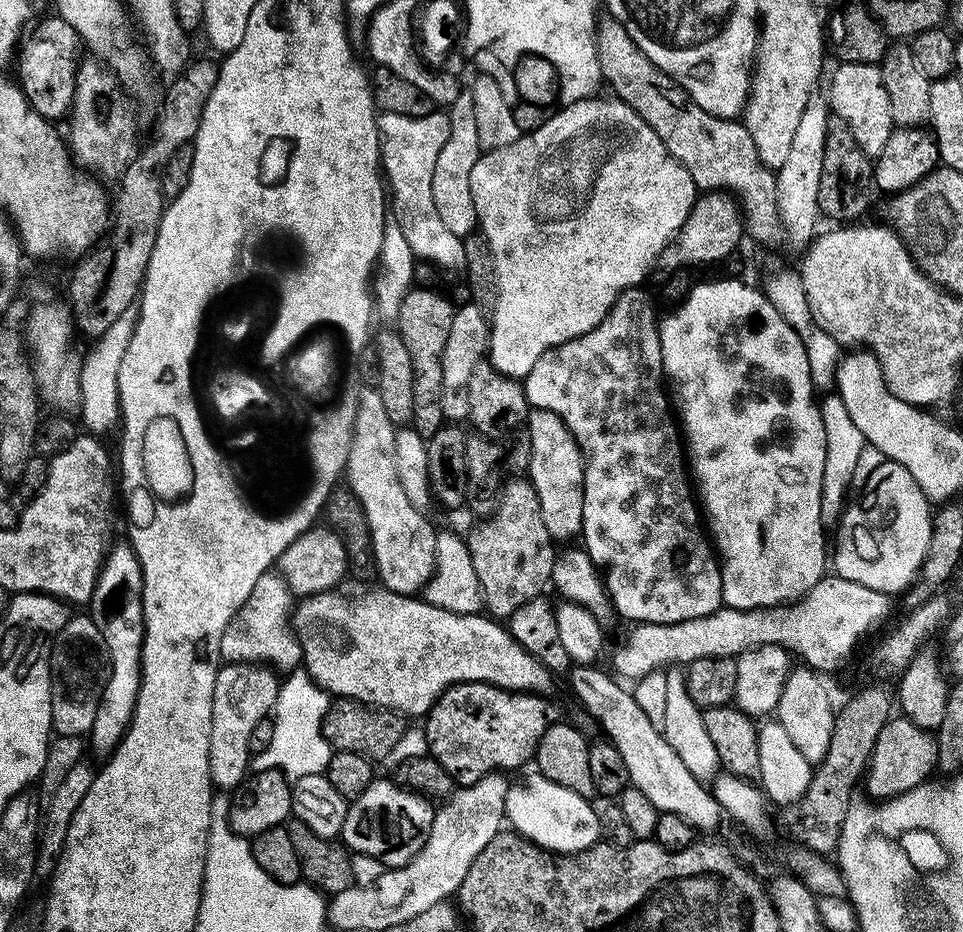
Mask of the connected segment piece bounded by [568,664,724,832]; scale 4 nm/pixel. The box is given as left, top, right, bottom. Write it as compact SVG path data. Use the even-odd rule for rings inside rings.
M594 664L573 665L568 676L570 688L585 710L602 726L609 743L613 744L621 754L631 787L645 794L648 801L655 806L659 813L678 814L684 821L690 822L692 828L698 832L714 829L721 818L724 818L723 808L715 796L705 787L703 781L697 779L696 776L690 774L690 770L686 769L686 764L682 762L682 758L679 758L674 748L666 742L655 721L646 717L631 691L618 684L620 682L607 669L604 671L596 667L598 666Z

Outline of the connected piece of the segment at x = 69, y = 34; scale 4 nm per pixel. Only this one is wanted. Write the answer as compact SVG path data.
M55 14L49 16L40 23L37 21L28 37L21 41L16 78L24 96L31 101L32 108L47 120L58 122L61 117L67 117L74 106L76 75L80 65L76 55L79 54L80 48L82 50L82 41L68 22Z

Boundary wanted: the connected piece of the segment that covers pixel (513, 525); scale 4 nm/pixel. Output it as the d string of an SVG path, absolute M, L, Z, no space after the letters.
M509 479L502 488L500 502L488 520L466 536L471 562L478 578L481 603L489 617L506 620L518 606L538 596L551 581L556 560L555 543L542 520L541 503L530 480Z

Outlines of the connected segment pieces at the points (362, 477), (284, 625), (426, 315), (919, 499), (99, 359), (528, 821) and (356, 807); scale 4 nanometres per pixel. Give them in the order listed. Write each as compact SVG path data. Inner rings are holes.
M361 387L344 478L348 480L349 491L363 507L371 536L374 572L382 582L381 587L412 596L424 588L434 572L438 532L402 489L395 458L396 433L396 425L383 405L379 389Z
M269 570L254 582L250 598L234 614L220 639L220 655L234 664L261 663L271 666L277 673L289 674L301 667L304 655L300 640L292 631L290 617L294 611L294 597L288 583L280 577L279 571Z
M435 287L409 288L406 298L394 321L406 350L410 350L410 362L414 366L414 394L412 395L411 427L422 438L433 436L445 423L442 414L442 350L450 335L450 322L454 322L456 308Z
M880 462L880 465L868 476L864 484L864 497L860 504L849 503L841 512L836 531L836 553L831 553L830 560L836 563L835 575L846 578L850 582L858 582L870 590L878 590L889 594L903 593L913 580L920 575L920 567L926 558L926 550L930 546L930 530L932 529L932 512L930 502L922 494L918 482L906 470L906 466L891 462Z
M124 315L114 323L109 324L106 331L95 341L94 347L82 362L80 371L81 382L81 409L80 416L91 435L103 436L110 431L120 420L120 396L117 390L118 371L122 366L126 348L133 336L135 319Z
M543 778L535 779L529 784L509 783L504 802L507 823L511 831L523 836L525 840L532 841L533 844L539 844L545 850L551 850L557 854L571 853L574 846L581 843L580 836L572 828L556 828L555 820L562 819L571 808L585 806L586 800L566 786L552 784Z
M373 779L371 786L357 800L351 801L342 833L343 843L353 853L379 857L385 869L400 868L418 854L436 817L436 808L424 801L427 799L389 780Z

